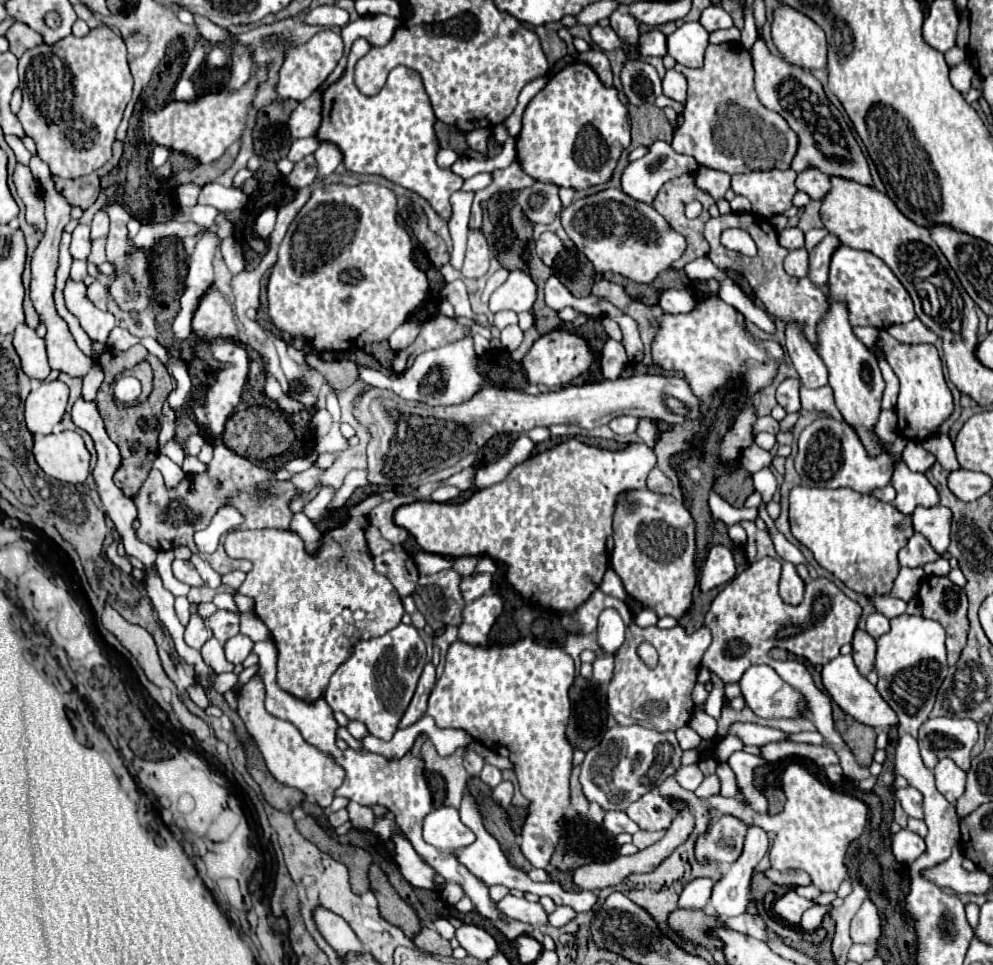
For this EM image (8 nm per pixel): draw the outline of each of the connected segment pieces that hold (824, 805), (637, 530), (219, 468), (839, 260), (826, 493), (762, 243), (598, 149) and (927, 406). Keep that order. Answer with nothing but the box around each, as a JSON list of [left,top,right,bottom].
[[759,764,867,892],[611,488,697,620],[133,446,293,552],[827,244,915,328],[789,486,913,596],[705,212,829,346],[517,62,631,190],[879,330,953,440]]

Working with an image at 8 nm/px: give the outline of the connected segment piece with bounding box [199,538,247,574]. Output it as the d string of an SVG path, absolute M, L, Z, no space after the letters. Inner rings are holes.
M221 538L221 544L219 548L213 552L213 554L199 554L203 560L207 560L219 574L225 574L225 572L231 572L231 570L243 570L247 572L247 562L245 560L231 560L225 550L223 550L223 540Z

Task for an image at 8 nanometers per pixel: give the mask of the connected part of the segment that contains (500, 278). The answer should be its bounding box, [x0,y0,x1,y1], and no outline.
[483,268,509,302]

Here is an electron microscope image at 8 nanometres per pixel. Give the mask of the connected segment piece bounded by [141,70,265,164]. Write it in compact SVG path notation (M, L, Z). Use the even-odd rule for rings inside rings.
M261 70L239 92L233 92L233 94L211 92L211 94L201 96L195 104L171 102L167 106L159 108L159 110L143 112L141 122L143 122L145 136L151 138L155 144L161 144L169 150L189 154L189 156L197 158L201 164L213 162L227 150L227 146L231 146L241 136L241 130L243 130L243 124L245 124L245 118L247 118L247 110L249 110L255 86L263 80L265 80L265 72Z

